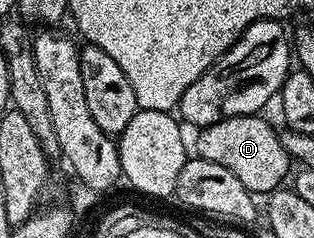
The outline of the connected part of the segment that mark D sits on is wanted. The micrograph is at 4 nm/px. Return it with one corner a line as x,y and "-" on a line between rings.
262,114
233,116
232,118
224,118
212,126
201,129
197,133
197,159
216,162
216,166
224,166
224,170
228,170
231,174
236,174
236,178
240,178
240,182
244,182
244,186
251,194
259,194
258,192
269,194
279,191
285,185
282,183
285,180
287,183
288,177
291,175
292,161
288,153
284,150
279,129
274,129
264,117
265,115

